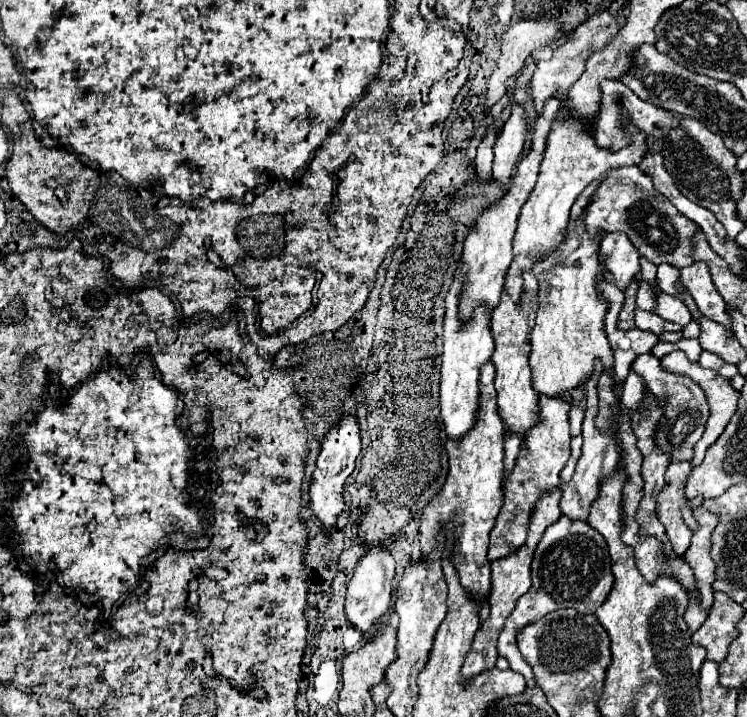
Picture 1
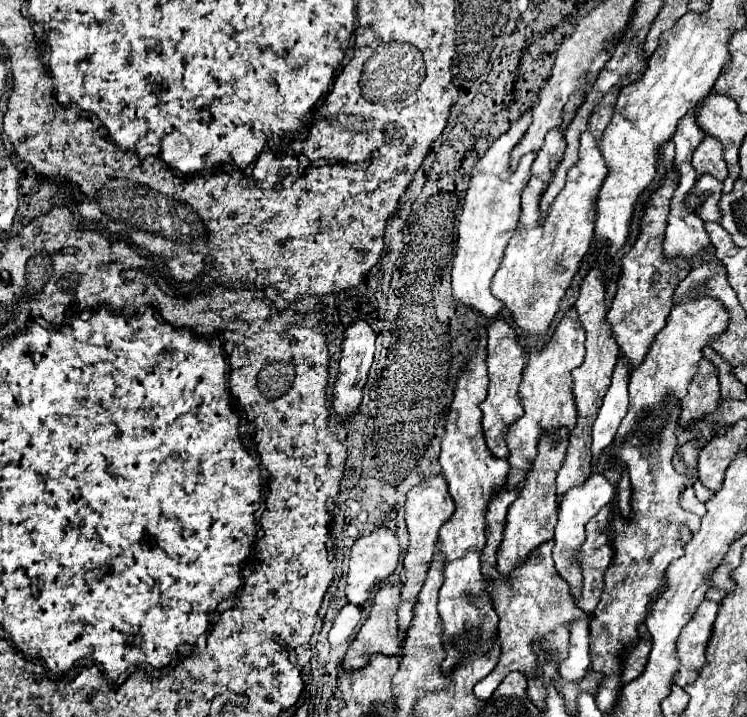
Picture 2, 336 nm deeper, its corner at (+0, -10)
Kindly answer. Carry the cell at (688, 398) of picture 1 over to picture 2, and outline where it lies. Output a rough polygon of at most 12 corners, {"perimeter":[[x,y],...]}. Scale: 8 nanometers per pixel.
{"perimeter":[[700,360],[698,374],[682,398],[680,424],[716,410],[718,370]]}

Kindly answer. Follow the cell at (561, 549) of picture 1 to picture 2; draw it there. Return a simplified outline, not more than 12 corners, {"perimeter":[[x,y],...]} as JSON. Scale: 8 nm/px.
{"perimeter":[[604,506],[586,524],[580,550],[582,598],[576,606],[594,612],[604,572],[614,550],[608,544],[612,508]]}

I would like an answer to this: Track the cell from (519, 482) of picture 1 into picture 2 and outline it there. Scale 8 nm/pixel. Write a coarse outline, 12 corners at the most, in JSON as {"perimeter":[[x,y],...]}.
{"perimeter":[[572,306],[530,354],[524,416],[506,434],[510,488],[528,472],[540,434],[574,428],[572,370],[586,332]]}

